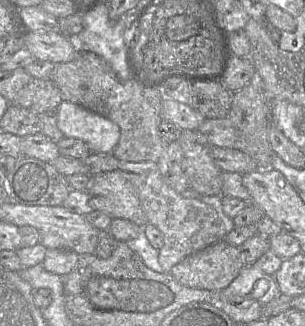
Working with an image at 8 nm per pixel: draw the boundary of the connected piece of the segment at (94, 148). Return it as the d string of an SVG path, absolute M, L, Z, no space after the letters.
M62 101L56 113L64 137L83 141L93 153L112 153L119 142L118 125L78 104Z

